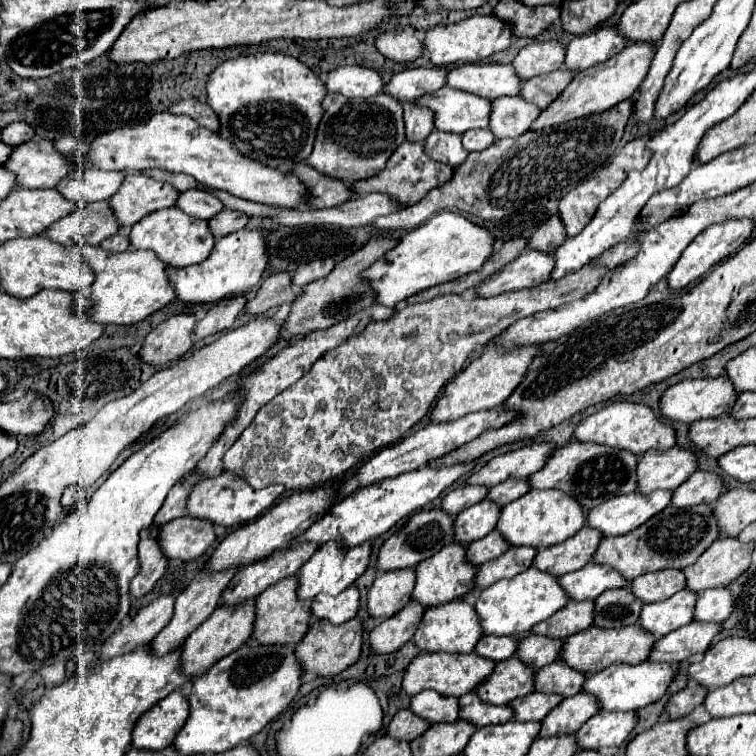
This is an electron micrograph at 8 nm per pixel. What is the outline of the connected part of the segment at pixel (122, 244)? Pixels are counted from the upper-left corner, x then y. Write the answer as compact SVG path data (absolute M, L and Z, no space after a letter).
M115 234L115 236L111 236L111 238L107 238L107 240L103 240L101 242L101 248L105 248L105 250L111 250L111 252L123 252L123 250L127 250L131 244L129 244L129 238L123 234Z

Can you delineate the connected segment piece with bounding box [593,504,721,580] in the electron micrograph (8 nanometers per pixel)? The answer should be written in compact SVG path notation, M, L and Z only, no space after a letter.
M697 504L687 508L667 506L663 512L647 520L643 526L615 538L603 538L593 562L607 564L621 572L627 580L633 580L645 572L665 570L665 568L687 568L693 564L701 552L705 552L719 538L717 518L713 516L711 504Z

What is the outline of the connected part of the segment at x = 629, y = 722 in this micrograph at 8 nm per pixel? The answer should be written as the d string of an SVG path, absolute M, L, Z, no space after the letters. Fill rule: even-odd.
M599 712L577 730L579 748L599 750L605 746L621 746L637 724L637 712Z

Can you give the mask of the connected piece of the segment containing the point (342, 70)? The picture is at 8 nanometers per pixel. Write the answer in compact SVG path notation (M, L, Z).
M339 66L327 74L327 90L349 98L369 98L383 90L383 78L365 66Z

